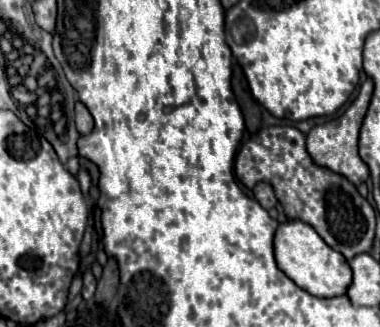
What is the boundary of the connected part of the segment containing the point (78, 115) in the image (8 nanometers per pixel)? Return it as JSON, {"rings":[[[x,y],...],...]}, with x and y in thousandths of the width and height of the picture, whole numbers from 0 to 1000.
{"rings":[[[218,315],[197,321],[197,382],[203,382],[203,401],[213,413],[224,413],[245,394],[245,358],[239,358],[239,346],[229,339],[229,327]]]}

